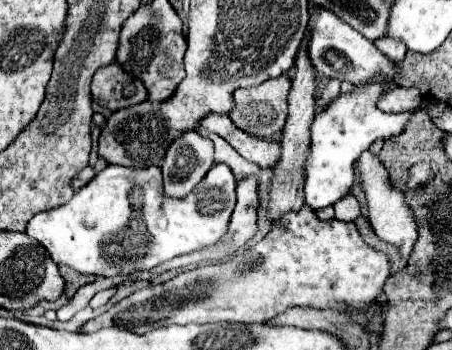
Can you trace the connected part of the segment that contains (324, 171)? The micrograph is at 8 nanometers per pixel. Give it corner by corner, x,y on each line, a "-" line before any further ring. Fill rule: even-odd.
371,81
365,87
355,87
351,93
341,93
333,97
327,107
315,115
315,121
311,125
309,157
303,165
305,205
317,211
349,195
355,181
355,161
359,159
359,155
369,149
375,139
389,139
403,131
409,115
387,115
377,107
379,99
389,91
391,87
387,87
385,83

